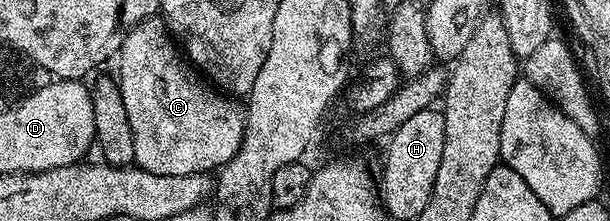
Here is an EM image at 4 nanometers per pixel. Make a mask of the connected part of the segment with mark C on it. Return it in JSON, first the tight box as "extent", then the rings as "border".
{"extent":[119,17,245,176],"border":[[[163,17],[147,18],[129,29],[119,62],[122,100],[134,128],[135,165],[141,170],[158,176],[206,174],[219,171],[238,152],[244,139],[245,107],[209,85],[185,61]]]}

